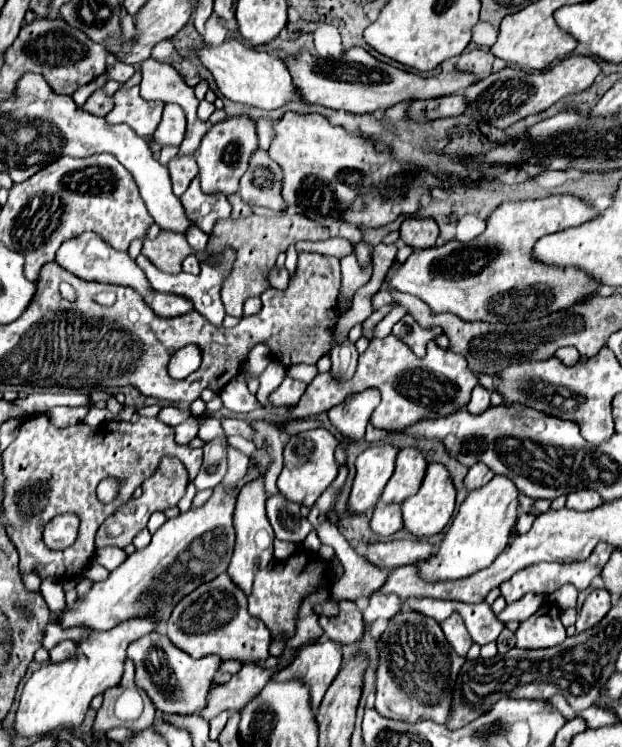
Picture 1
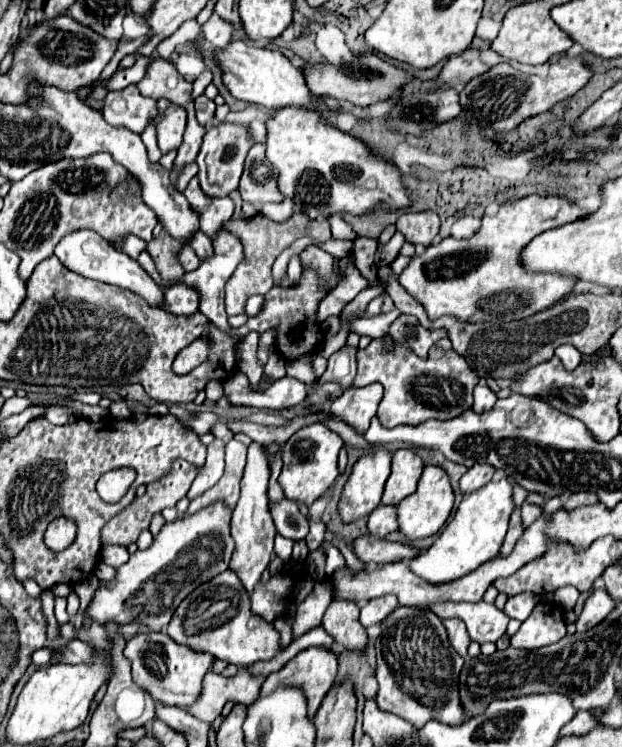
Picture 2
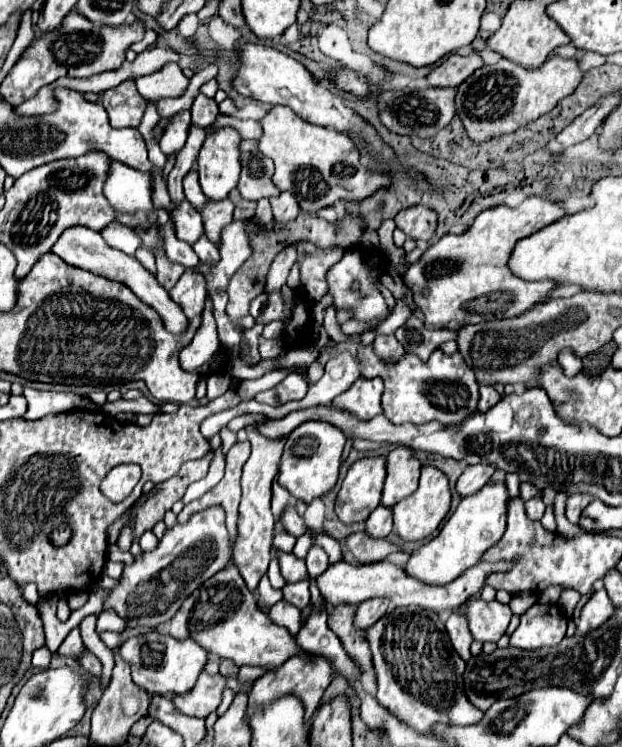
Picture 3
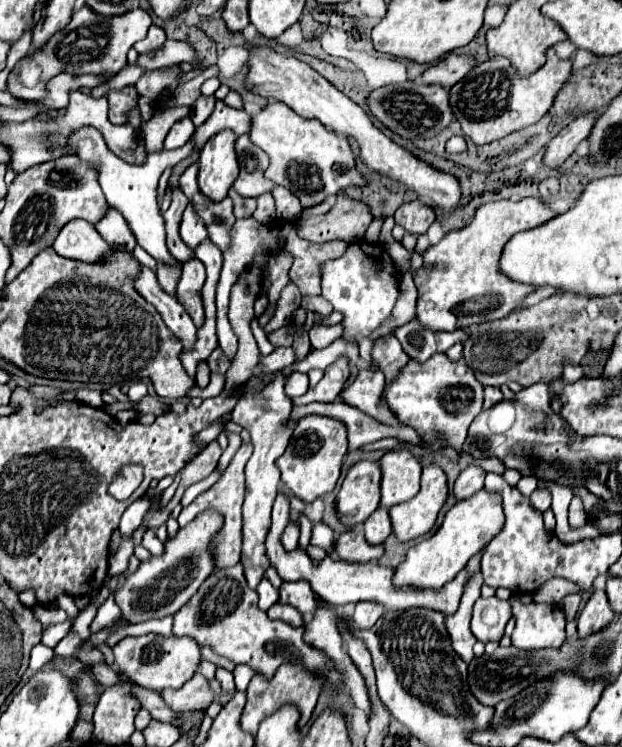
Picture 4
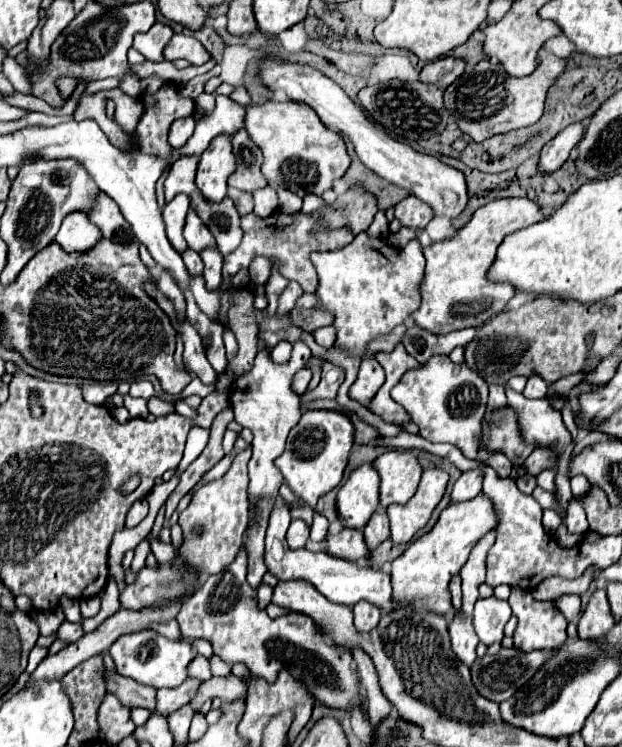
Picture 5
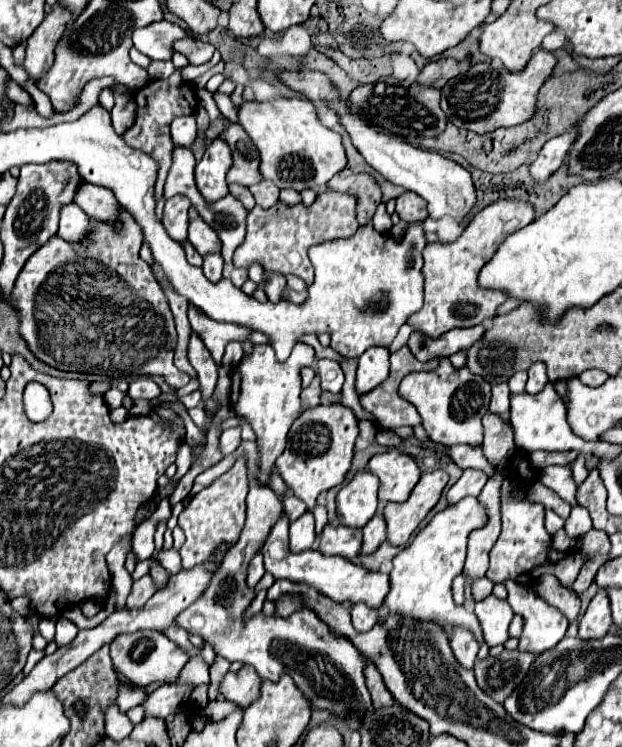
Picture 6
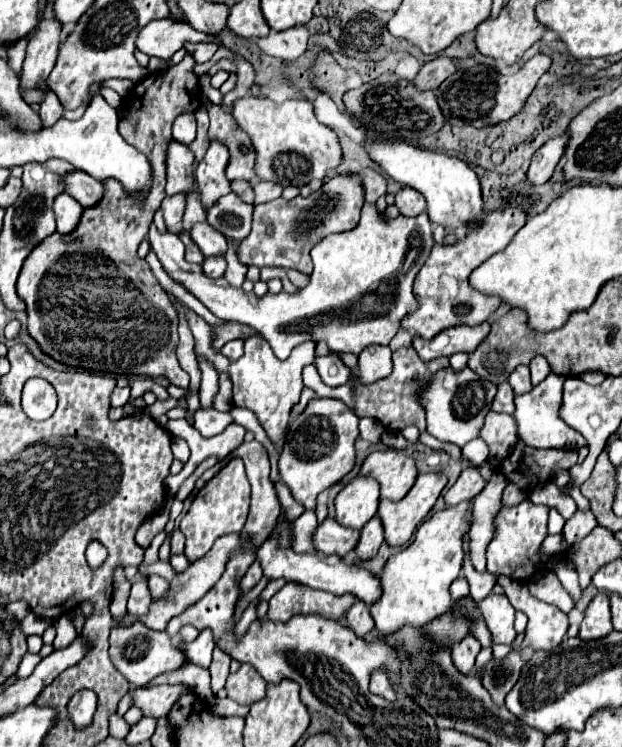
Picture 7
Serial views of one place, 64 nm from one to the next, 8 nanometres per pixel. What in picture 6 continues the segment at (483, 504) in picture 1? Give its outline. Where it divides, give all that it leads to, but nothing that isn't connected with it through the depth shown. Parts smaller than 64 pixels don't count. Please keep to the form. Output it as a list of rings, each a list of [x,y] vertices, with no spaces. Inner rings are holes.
[[[464,498],[458,504],[452,504],[438,512],[432,522],[418,532],[412,544],[394,558],[394,568],[390,572],[390,592],[384,600],[382,612],[410,616],[414,620],[434,620],[436,624],[446,626],[458,624],[470,628],[482,644],[484,640],[476,614],[468,612],[464,606],[454,604],[450,584],[458,574],[462,574],[470,532],[482,528],[486,520],[488,514],[478,498]]]

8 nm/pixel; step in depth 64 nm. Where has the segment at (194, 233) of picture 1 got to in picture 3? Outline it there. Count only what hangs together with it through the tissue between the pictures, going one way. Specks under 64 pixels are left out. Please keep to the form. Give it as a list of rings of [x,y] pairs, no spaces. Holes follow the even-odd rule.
[[[204,234],[198,238],[198,242],[192,246],[194,252],[198,254],[200,262],[206,262],[206,264],[216,264],[220,260],[220,254],[218,254],[218,246],[212,244]]]

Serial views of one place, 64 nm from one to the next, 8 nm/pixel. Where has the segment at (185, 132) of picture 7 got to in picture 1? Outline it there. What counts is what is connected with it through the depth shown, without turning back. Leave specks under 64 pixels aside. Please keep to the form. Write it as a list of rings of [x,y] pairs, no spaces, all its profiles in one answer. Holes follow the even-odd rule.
[[[166,104],[158,130],[154,132],[156,142],[160,146],[180,146],[180,142],[184,140],[184,130],[186,130],[184,110],[176,104]]]

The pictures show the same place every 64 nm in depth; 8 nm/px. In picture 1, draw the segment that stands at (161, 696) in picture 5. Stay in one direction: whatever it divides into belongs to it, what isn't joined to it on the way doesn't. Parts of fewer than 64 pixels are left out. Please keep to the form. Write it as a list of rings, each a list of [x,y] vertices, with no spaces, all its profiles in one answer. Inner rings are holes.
[[[258,662],[244,664],[238,674],[230,678],[228,684],[214,684],[208,694],[208,706],[200,712],[202,718],[212,720],[222,710],[238,712],[264,688],[264,684],[278,672],[278,668],[262,668]]]

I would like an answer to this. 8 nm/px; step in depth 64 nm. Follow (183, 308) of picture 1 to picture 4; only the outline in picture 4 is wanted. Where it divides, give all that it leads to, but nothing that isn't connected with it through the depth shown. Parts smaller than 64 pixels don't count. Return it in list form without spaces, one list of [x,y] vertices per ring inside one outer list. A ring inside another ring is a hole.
[[[198,258],[186,262],[182,266],[182,278],[176,286],[176,298],[184,304],[186,312],[192,316],[196,328],[204,324],[204,310],[202,310],[202,286],[206,280],[206,270]]]

